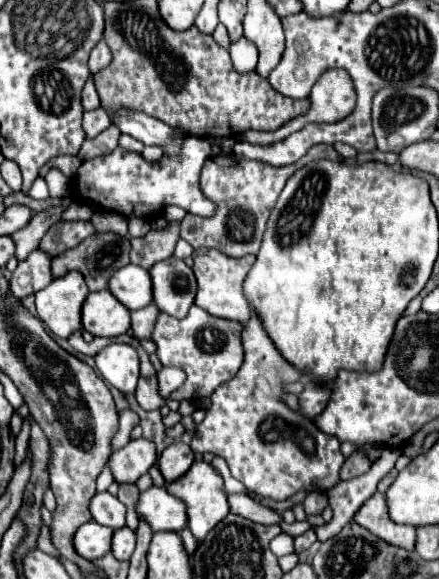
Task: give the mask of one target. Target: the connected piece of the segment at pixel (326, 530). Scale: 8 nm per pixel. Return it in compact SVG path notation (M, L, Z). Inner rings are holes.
M386 448L382 450L380 460L374 462L364 476L354 480L340 480L336 488L330 488L326 492L334 516L330 522L316 526L316 534L320 542L326 542L328 538L336 536L354 518L358 508L376 492L376 484L380 482L380 478L392 470L398 456L400 456L398 448Z

